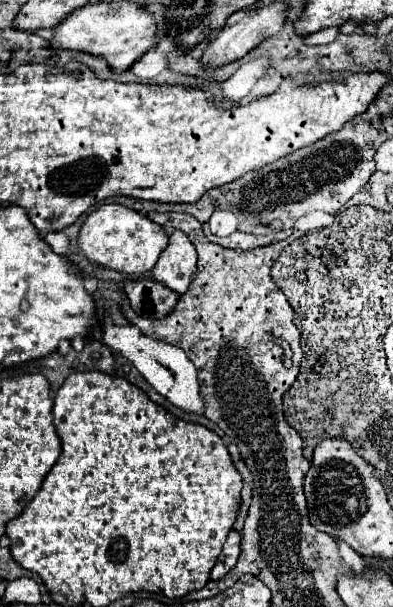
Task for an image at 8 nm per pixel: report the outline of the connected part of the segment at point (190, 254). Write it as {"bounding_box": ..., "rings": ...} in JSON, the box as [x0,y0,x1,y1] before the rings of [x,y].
{"bounding_box":[153,231,197,293],"rings":[[[173,231],[169,235],[169,247],[161,253],[153,267],[153,279],[171,287],[177,293],[185,293],[193,281],[197,267],[197,251],[185,233]]]}

